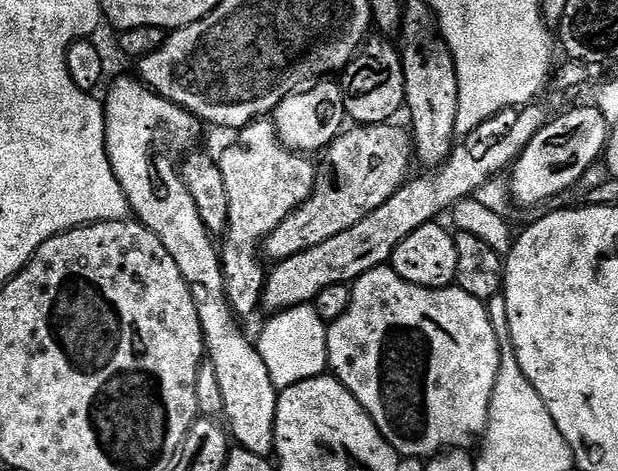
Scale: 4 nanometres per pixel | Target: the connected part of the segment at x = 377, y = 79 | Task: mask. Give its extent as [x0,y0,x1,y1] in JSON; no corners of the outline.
[339,37,405,126]

